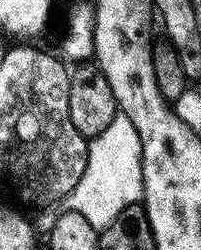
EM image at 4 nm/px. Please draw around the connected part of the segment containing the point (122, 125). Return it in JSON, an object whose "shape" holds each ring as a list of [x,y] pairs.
{"shape":[[[116,114],[113,122],[88,143],[85,174],[81,174],[81,182],[65,198],[65,204],[96,230],[102,230],[115,221],[121,210],[143,199],[143,143],[133,122],[125,115]]]}

